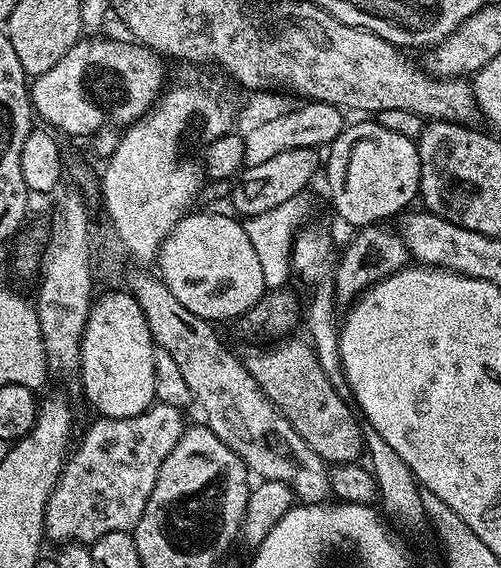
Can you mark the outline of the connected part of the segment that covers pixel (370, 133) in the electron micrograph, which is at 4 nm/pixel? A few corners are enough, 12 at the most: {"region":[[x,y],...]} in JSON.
{"region":[[348,124],[325,157],[331,205],[354,227],[419,197],[418,144]]}

